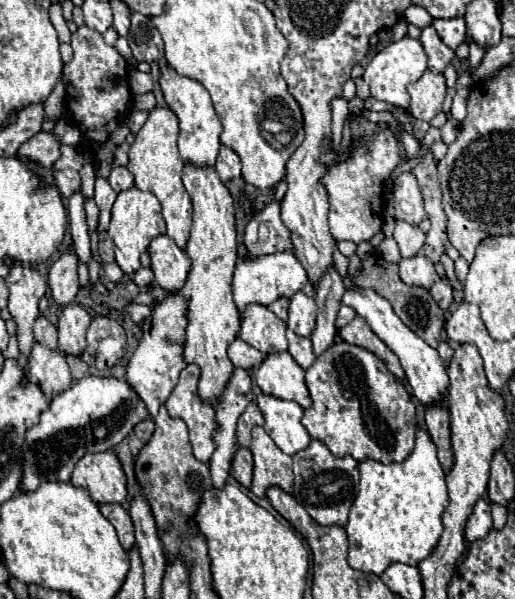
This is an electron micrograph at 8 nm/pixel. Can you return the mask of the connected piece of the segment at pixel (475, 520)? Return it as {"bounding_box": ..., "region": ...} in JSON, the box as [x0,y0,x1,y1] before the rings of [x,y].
{"bounding_box":[466,500,492,542],"region":[[[478,500],[474,506],[474,512],[470,514],[466,522],[466,540],[474,542],[478,538],[484,538],[492,530],[492,518],[490,518],[490,502]]]}

